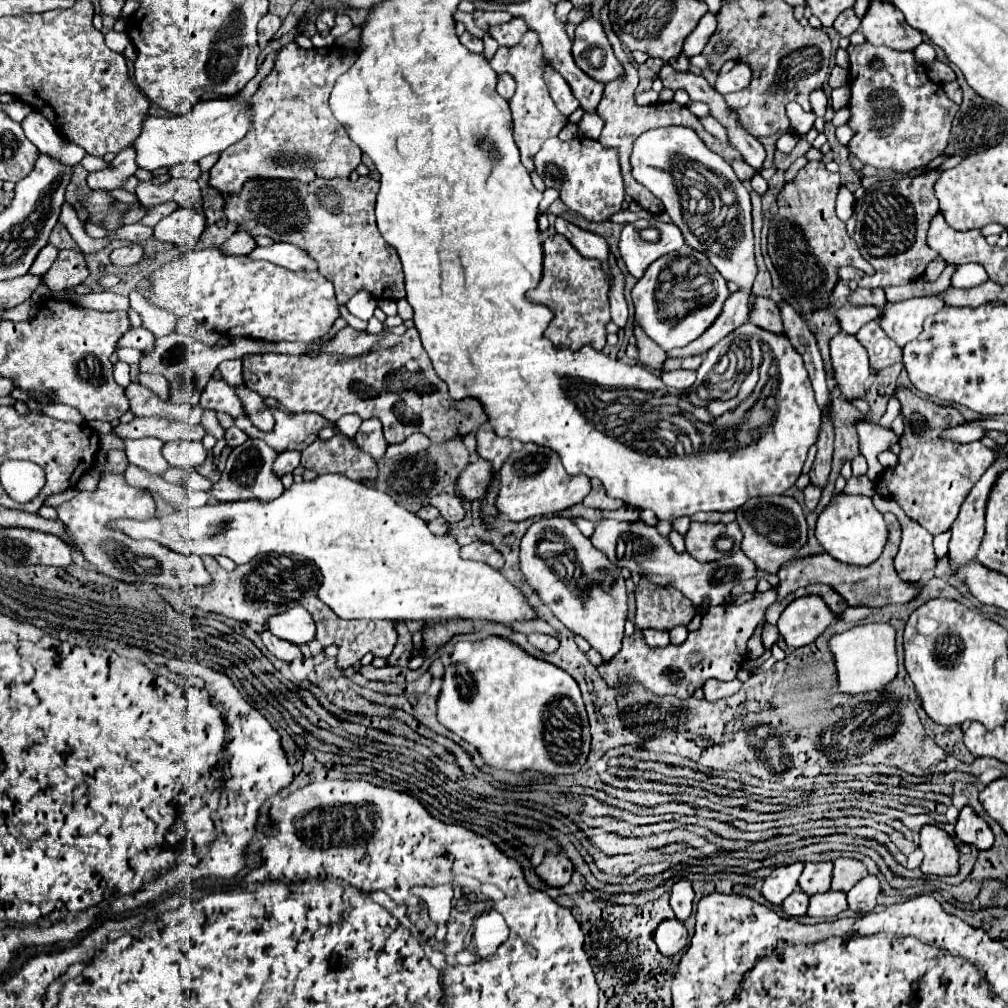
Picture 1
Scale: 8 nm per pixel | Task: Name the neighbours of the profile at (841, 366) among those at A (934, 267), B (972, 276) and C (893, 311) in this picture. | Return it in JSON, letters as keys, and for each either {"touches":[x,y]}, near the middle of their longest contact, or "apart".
{"A":"apart","B":"apart","C":"apart"}

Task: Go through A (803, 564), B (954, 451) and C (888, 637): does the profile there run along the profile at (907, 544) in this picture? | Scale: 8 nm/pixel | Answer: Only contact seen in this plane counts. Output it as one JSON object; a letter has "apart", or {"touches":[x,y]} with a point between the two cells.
{"A":{"touches":[897,572]},"B":{"touches":[906,513]},"C":"apart"}

